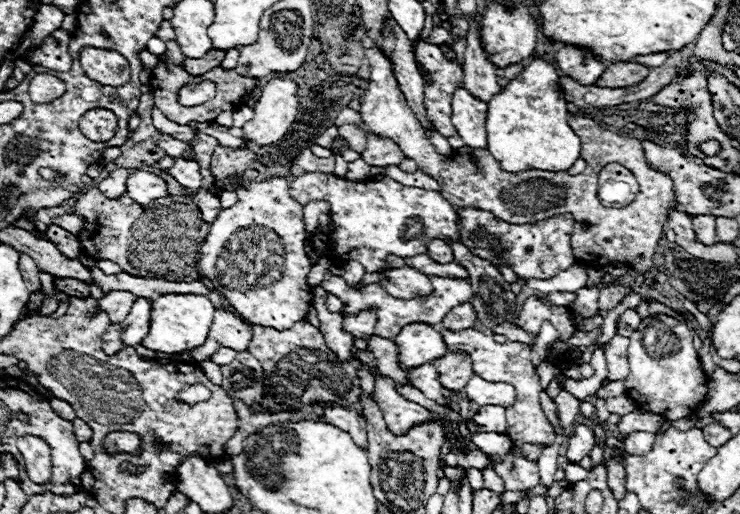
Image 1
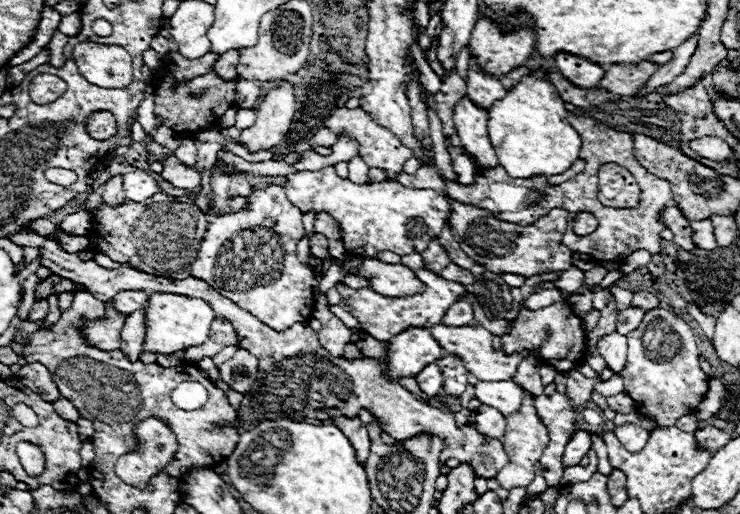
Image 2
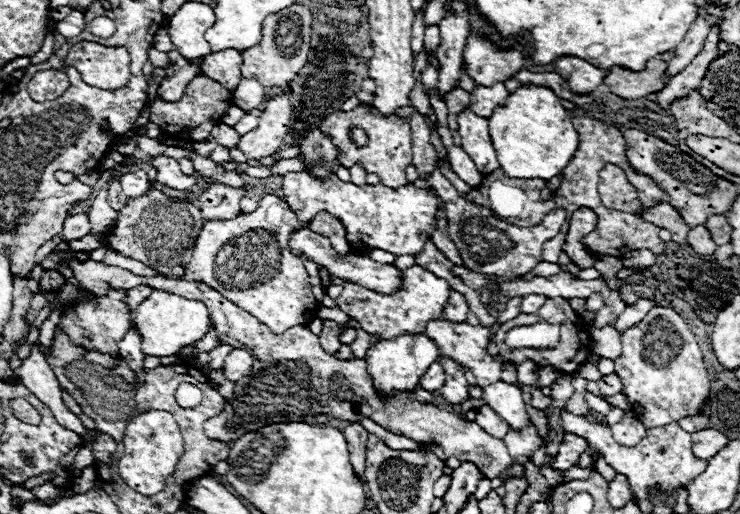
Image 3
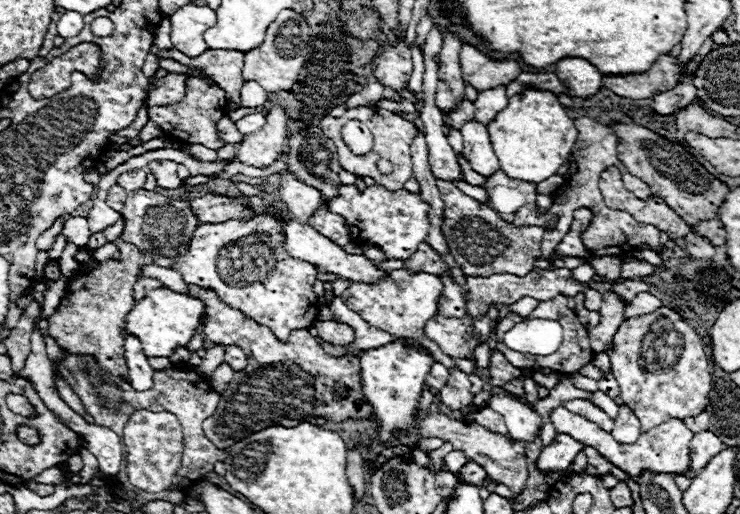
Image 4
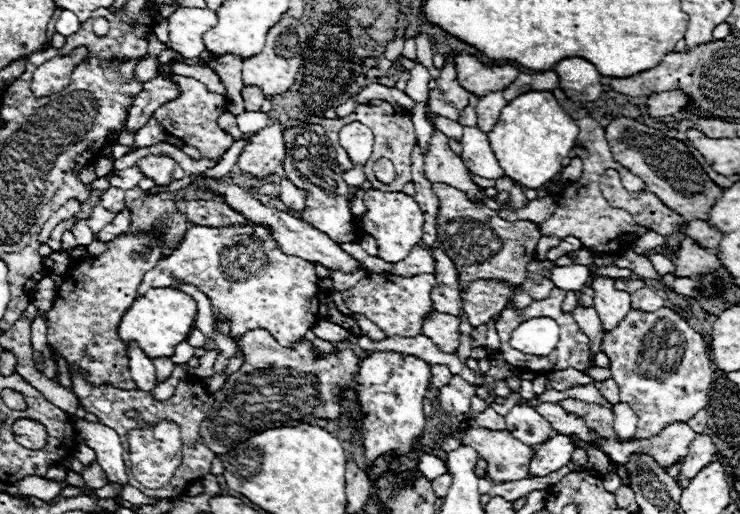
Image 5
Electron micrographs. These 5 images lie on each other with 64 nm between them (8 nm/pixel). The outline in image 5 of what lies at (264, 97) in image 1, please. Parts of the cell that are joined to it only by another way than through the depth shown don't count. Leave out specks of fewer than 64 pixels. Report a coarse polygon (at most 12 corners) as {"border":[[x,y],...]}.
{"border":[[280,122],[256,132],[238,156],[240,172],[272,176],[286,152]]}

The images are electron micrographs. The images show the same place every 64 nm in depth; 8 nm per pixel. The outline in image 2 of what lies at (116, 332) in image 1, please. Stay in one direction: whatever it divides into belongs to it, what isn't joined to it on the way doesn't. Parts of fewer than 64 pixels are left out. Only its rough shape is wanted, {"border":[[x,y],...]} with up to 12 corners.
{"border":[[104,302],[106,316],[86,320],[84,338],[100,350],[118,350],[126,316]]}

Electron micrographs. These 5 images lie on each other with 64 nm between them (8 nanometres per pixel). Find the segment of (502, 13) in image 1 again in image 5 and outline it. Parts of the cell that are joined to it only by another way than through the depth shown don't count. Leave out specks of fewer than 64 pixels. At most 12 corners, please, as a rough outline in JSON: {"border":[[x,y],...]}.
{"border":[[474,56],[456,58],[458,82],[484,96],[508,88],[514,66],[484,66]]}

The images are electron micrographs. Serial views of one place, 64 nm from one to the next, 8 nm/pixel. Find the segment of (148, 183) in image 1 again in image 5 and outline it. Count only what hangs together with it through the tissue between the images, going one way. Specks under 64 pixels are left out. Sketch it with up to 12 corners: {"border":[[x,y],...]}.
{"border":[[138,168],[110,172],[110,186],[130,190],[144,174]]}

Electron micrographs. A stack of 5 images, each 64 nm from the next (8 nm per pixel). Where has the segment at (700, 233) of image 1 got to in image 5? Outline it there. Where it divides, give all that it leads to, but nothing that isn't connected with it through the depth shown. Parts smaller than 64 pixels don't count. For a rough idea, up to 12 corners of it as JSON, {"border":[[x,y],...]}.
{"border":[[692,238],[672,258],[674,276],[706,276],[720,266],[716,254]]}

